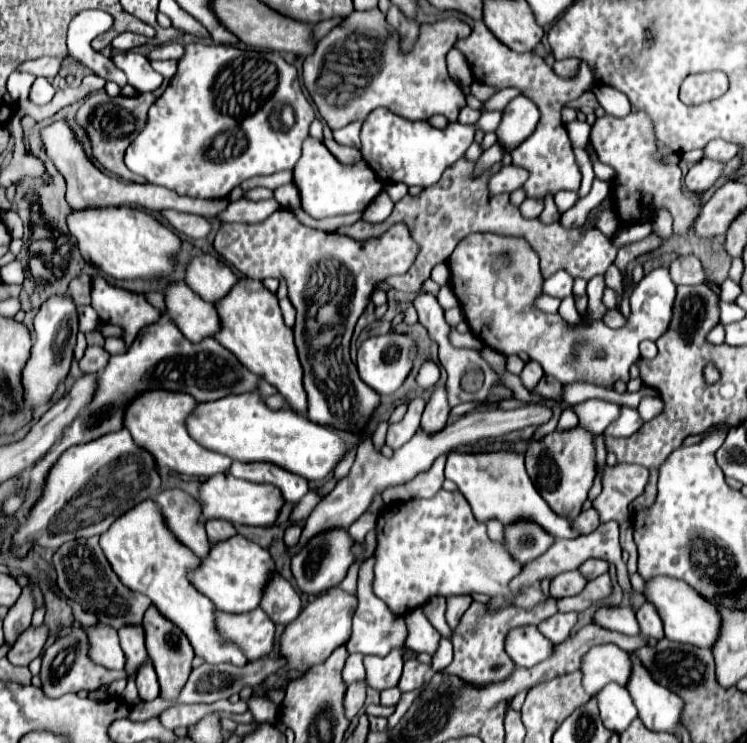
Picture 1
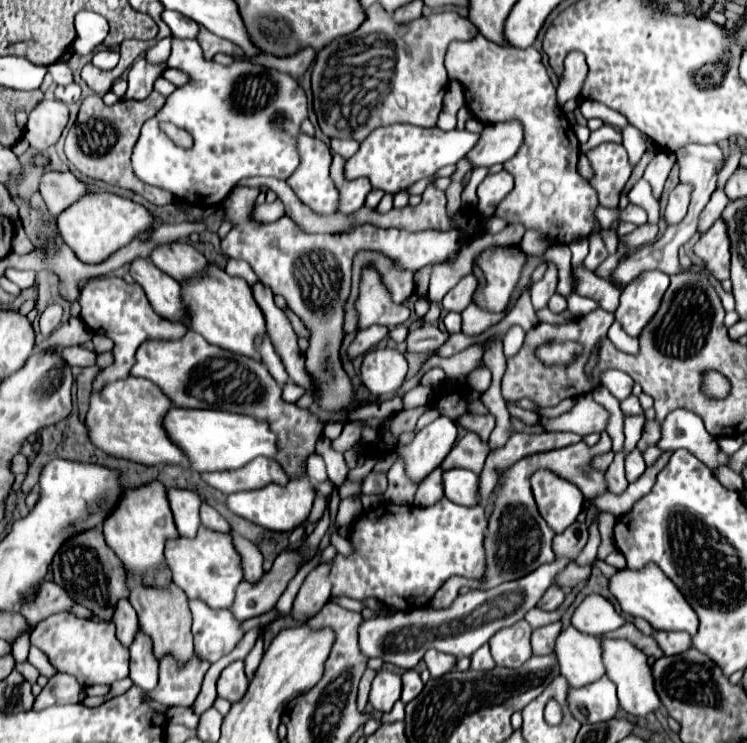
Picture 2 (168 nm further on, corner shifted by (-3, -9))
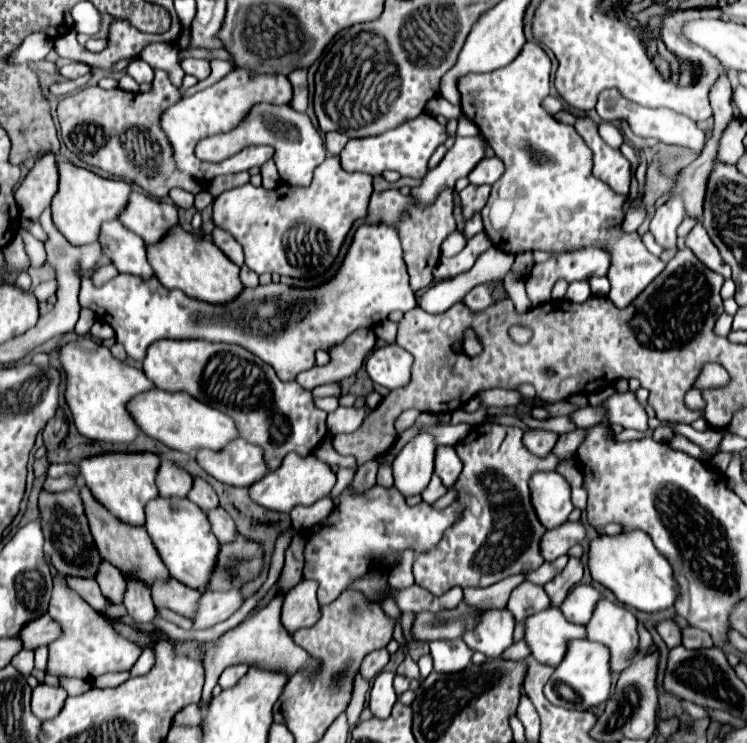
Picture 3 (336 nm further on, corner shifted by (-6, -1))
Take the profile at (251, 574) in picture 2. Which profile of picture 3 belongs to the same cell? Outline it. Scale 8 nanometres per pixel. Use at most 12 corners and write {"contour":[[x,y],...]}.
{"contour":[[222,506],[206,512],[220,542],[236,538],[238,528]]}

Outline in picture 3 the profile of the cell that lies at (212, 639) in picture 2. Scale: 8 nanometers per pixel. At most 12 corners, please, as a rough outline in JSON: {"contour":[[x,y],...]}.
{"contour":[[174,578],[154,584],[156,608],[166,606],[188,618],[198,590]]}

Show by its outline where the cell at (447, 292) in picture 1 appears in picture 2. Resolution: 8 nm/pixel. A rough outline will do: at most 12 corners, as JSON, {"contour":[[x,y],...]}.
{"contour":[[465,276],[447,292],[445,312],[463,312],[473,298],[478,280]]}

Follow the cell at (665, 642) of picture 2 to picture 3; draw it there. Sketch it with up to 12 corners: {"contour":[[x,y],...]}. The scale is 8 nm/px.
{"contour":[[684,628],[682,644],[692,650],[712,648],[712,636],[700,628]]}

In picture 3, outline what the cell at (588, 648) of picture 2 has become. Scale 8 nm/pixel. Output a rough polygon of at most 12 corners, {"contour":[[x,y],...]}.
{"contour":[[558,608],[526,620],[530,654],[558,666],[568,640],[586,638]]}

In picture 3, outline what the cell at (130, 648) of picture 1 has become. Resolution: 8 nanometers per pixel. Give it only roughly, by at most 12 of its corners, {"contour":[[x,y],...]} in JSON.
{"contour":[[102,560],[94,580],[106,598],[122,604],[122,572]]}

